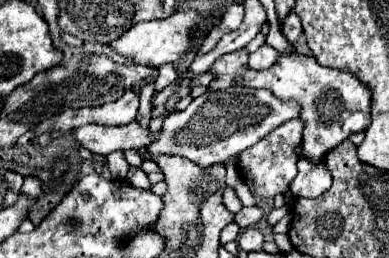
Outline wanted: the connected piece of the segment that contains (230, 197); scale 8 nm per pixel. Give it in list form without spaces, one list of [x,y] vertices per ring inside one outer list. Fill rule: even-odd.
[[[227,188],[225,190],[225,194],[223,194],[223,202],[225,202],[225,206],[227,206],[227,210],[229,212],[239,212],[241,210],[241,200],[239,200],[239,196],[237,196],[237,192],[233,190],[233,188]]]

